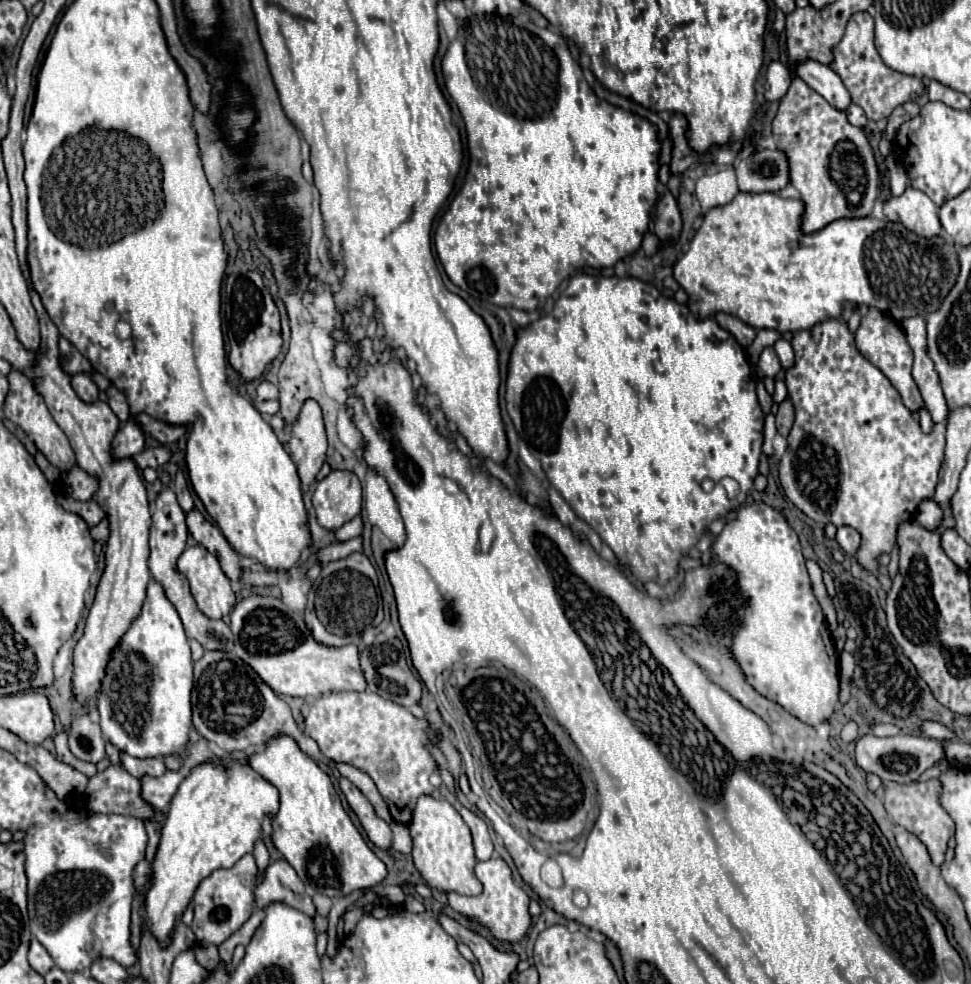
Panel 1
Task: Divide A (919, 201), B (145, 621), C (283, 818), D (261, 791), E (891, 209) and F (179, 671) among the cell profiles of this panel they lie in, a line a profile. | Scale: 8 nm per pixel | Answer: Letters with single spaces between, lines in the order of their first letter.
A E
B F
C
D

